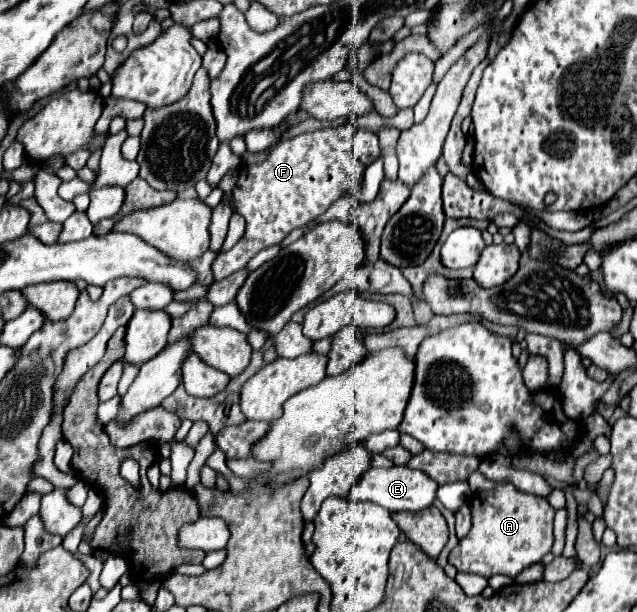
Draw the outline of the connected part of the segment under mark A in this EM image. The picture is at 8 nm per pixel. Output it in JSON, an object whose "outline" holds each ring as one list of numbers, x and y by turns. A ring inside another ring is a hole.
{"outline":[[508,484,474,494,468,504,472,512,472,528,468,536,462,538,448,554,448,564,452,564,458,572,480,574,484,578,494,574,516,578,522,570,540,562,540,558,550,552,554,542,554,508,548,500,524,494]]}

